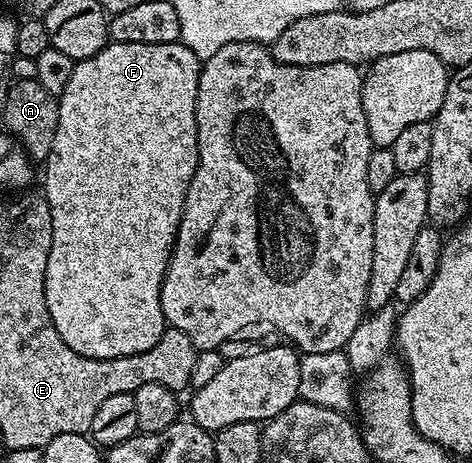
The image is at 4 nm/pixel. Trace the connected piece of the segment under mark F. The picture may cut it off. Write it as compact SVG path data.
M109 42L107 47L102 48L98 53L94 53L94 57L86 57L85 59L74 62L74 73L70 73L70 81L66 84L66 89L58 97L58 133L54 133L54 145L50 149L46 162L43 164L43 167L45 167L42 194L50 205L50 217L52 218L52 244L48 250L48 260L46 261L44 292L46 293L46 309L50 313L50 321L54 325L54 329L58 329L62 341L66 341L66 345L70 345L70 349L74 349L74 353L78 353L82 357L90 357L91 359L117 359L118 357L130 357L134 353L146 353L146 349L154 349L154 345L158 345L162 333L166 330L164 314L162 313L162 301L160 300L160 290L162 289L162 281L168 268L168 262L172 256L172 246L176 244L178 225L180 224L182 209L186 201L186 189L190 189L190 181L194 177L194 169L198 169L196 98L198 97L198 77L200 76L201 66L202 60L182 42L167 43L166 45L126 45L125 43Z

